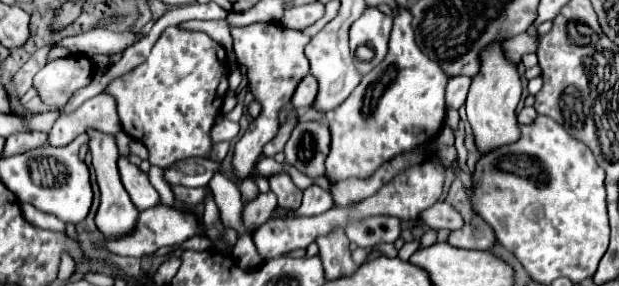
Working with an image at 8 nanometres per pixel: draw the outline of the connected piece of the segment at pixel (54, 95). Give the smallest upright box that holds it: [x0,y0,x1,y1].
[35,55,93,109]

